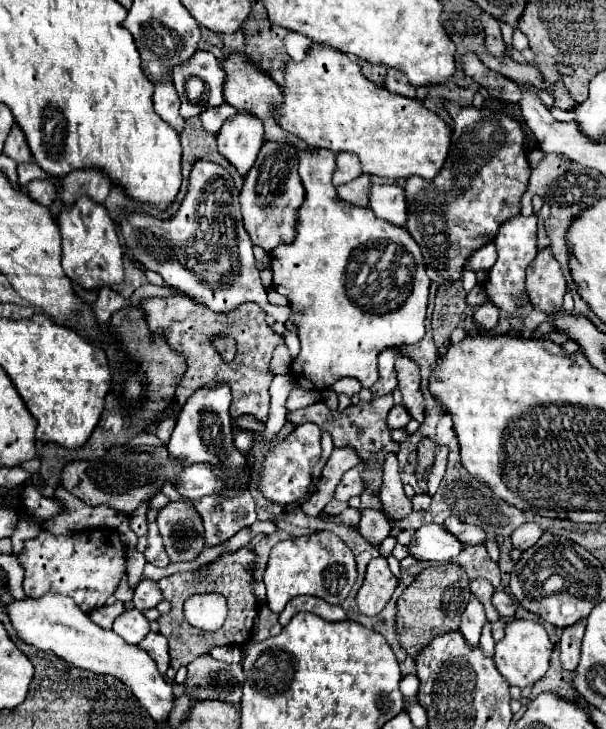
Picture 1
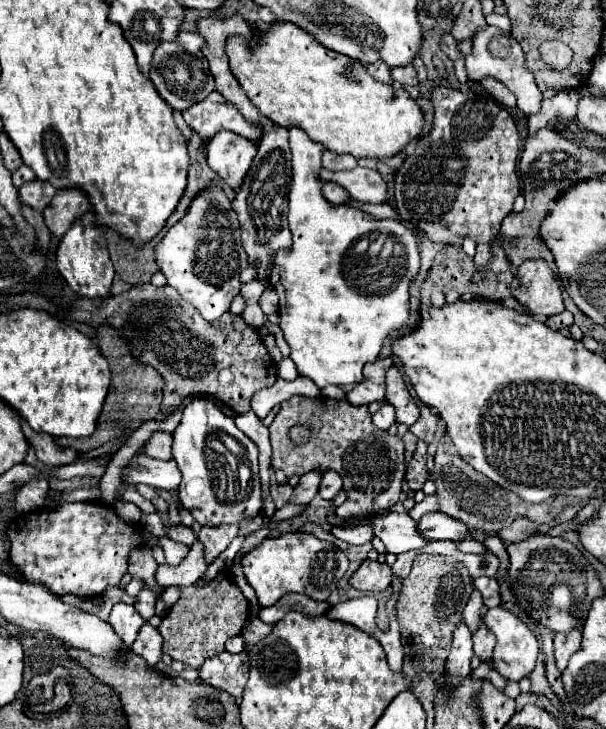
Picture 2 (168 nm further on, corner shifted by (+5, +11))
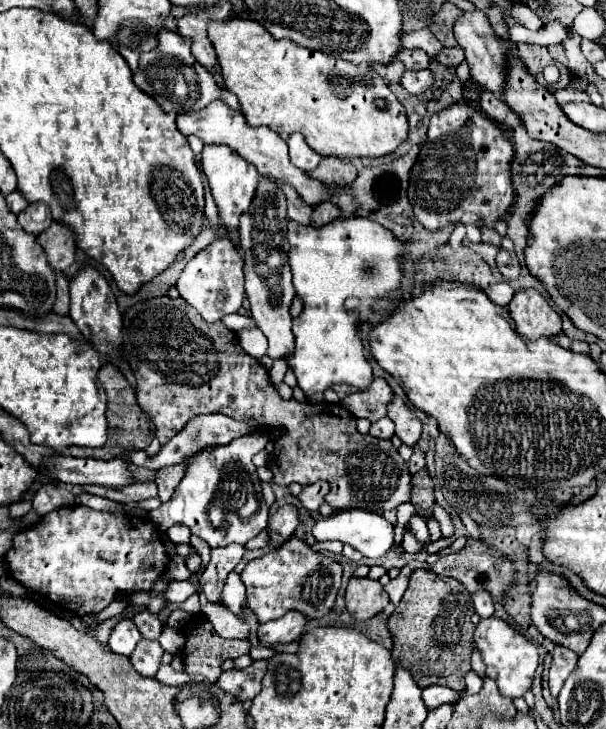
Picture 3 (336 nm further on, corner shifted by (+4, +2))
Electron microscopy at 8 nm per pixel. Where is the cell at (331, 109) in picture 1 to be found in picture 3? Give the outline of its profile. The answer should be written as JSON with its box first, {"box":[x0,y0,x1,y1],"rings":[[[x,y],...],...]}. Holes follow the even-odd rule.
{"box":[208,17,408,159],"rings":[[[230,17],[222,23],[212,21],[208,25],[208,37],[214,45],[218,65],[224,77],[224,85],[232,91],[246,115],[246,123],[252,127],[264,125],[276,133],[302,133],[306,143],[320,155],[334,155],[342,159],[354,157],[382,157],[394,151],[408,137],[408,117],[400,101],[388,89],[386,81],[368,65],[354,65],[350,61],[318,53],[286,39],[274,39],[262,25],[250,19]]]}

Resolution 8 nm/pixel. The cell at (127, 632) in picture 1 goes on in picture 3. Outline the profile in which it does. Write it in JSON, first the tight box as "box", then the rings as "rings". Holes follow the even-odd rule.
{"box":[108,619,142,657],"rings":[[[122,619],[114,629],[112,629],[112,635],[108,639],[108,647],[114,651],[114,653],[120,653],[120,655],[126,655],[130,657],[130,653],[134,651],[136,643],[142,639],[140,631],[136,629],[134,621],[132,619]]]}

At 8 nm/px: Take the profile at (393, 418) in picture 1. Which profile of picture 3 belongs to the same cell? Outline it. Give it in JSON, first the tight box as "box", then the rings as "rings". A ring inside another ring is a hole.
{"box":[370,417,394,439],"rings":[[[388,417],[376,421],[370,427],[370,435],[378,437],[378,439],[392,439],[394,437],[394,423]]]}

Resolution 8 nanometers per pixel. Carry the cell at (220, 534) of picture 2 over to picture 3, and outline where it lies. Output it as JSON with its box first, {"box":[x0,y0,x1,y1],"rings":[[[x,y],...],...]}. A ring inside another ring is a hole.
{"box":[200,545,244,605],"rings":[[[228,545],[224,549],[212,549],[212,559],[206,567],[206,571],[200,575],[200,583],[204,589],[204,595],[210,603],[222,605],[222,587],[228,577],[228,573],[234,571],[234,567],[242,561],[244,555],[242,545]]]}

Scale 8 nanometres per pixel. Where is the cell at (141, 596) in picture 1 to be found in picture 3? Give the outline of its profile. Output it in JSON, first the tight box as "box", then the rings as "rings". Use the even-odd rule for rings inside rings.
{"box":[134,611,164,639],"rings":[[[142,611],[134,617],[134,623],[138,627],[138,631],[142,633],[144,639],[158,639],[162,629],[164,629],[164,623],[158,619],[158,615],[152,615],[148,611]]]}

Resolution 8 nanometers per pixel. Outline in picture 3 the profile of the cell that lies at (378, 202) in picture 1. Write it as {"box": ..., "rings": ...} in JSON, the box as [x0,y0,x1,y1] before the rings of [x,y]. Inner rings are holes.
{"box":[176,101,332,205],"rings":[[[212,101],[208,107],[200,109],[200,111],[190,111],[190,113],[178,115],[176,117],[176,127],[186,137],[188,135],[196,135],[204,143],[228,145],[234,151],[238,151],[238,155],[242,155],[242,159],[246,159],[248,163],[252,163],[262,177],[282,179],[282,181],[290,183],[298,191],[298,195],[302,197],[302,201],[306,201],[308,205],[316,205],[320,201],[332,199],[332,195],[328,193],[326,185],[322,185],[322,183],[306,177],[304,171],[296,169],[290,163],[290,159],[288,159],[288,145],[280,139],[278,133],[274,133],[268,127],[250,127],[250,125],[246,125],[244,115],[240,111],[232,111],[224,101]]]}

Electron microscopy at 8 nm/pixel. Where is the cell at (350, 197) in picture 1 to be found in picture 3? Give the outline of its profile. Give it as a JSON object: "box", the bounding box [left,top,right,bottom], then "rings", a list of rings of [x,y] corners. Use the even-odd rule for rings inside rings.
{"box":[310,201,340,229],"rings":[[[324,201],[324,203],[320,203],[320,205],[314,207],[310,225],[318,229],[318,227],[328,225],[328,223],[332,223],[334,219],[338,219],[338,215],[340,215],[340,209],[338,209],[332,201]]]}

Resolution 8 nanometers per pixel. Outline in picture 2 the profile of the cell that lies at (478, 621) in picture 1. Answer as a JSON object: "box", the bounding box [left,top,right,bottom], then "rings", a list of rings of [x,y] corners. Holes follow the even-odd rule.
{"box":[445,620,473,688],"rings":[[[461,620],[453,632],[453,646],[451,646],[451,654],[447,658],[447,678],[445,684],[451,688],[455,686],[455,678],[467,676],[471,672],[471,658],[473,658],[473,644],[471,644],[471,632],[465,624],[465,620]]]}

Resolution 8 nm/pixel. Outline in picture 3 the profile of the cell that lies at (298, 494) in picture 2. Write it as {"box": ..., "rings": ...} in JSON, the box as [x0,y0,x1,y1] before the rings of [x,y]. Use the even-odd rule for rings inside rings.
{"box":[268,505,298,547],"rings":[[[292,505],[280,507],[268,521],[268,535],[270,535],[270,545],[280,547],[290,539],[290,535],[298,527],[298,511]]]}

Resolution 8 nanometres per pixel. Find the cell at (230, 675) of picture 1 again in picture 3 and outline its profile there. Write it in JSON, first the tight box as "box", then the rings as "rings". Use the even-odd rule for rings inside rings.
{"box":[216,661,268,701],"rings":[[[252,661],[252,665],[242,671],[240,669],[224,671],[216,681],[216,685],[222,691],[234,693],[240,701],[254,699],[262,689],[262,679],[266,675],[266,669],[268,669],[266,661]]]}

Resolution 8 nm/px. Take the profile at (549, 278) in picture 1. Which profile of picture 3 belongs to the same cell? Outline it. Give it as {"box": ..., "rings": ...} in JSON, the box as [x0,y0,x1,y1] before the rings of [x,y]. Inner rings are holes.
{"box":[508,289,562,341],"rings":[[[536,289],[516,293],[508,305],[508,311],[514,319],[516,331],[530,341],[536,341],[540,337],[550,339],[562,331],[560,315]]]}

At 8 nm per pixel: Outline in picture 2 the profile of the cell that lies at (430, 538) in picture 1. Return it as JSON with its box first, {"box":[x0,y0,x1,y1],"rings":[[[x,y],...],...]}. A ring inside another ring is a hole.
{"box":[369,512,427,554],"rings":[[[387,512],[373,516],[369,520],[375,528],[375,536],[379,536],[387,548],[387,552],[401,554],[409,550],[421,550],[427,546],[427,538],[419,532],[417,522],[409,514],[397,514],[397,512]]]}

